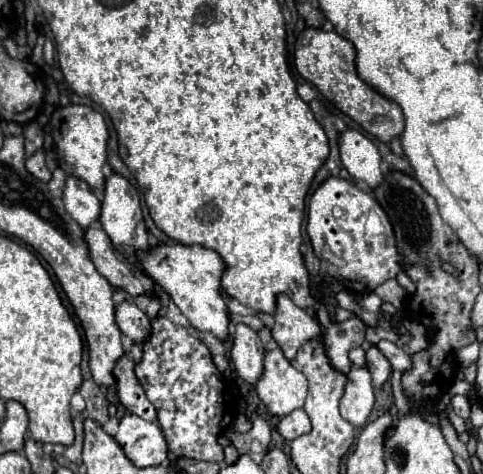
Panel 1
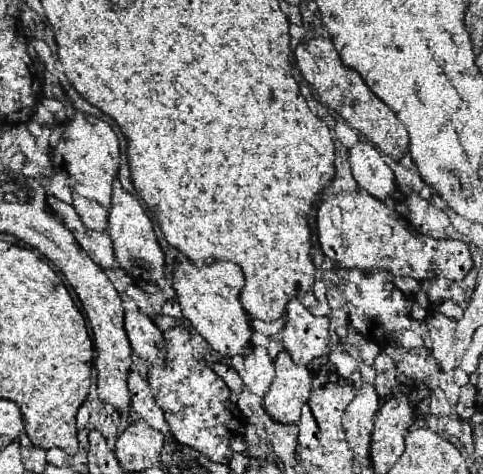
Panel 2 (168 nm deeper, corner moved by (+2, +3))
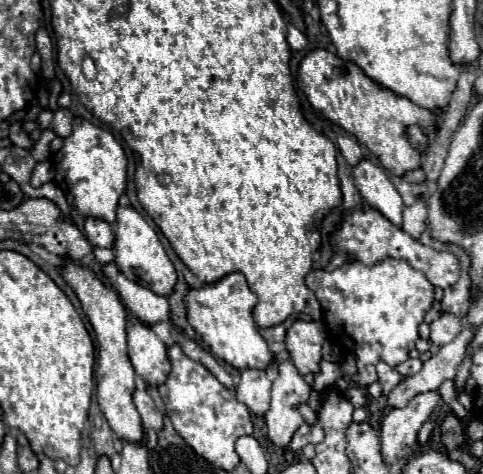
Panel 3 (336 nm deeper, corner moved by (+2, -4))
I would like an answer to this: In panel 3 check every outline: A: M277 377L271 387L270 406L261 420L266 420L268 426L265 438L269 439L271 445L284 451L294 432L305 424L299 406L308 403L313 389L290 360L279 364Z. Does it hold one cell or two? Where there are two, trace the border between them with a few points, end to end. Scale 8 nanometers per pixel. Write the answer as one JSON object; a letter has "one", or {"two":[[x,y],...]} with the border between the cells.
{"A":"one"}

